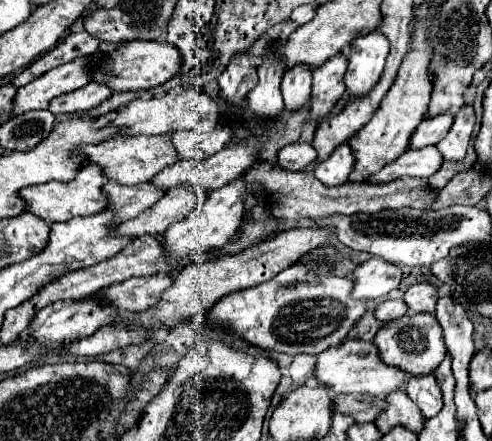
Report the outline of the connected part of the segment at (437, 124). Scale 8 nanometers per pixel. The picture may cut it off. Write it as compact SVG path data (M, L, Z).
M451 112L439 114L435 118L425 118L419 124L417 132L413 134L409 148L421 148L421 146L437 144L441 138L445 138L445 134L449 132L451 124L453 124L453 114Z

